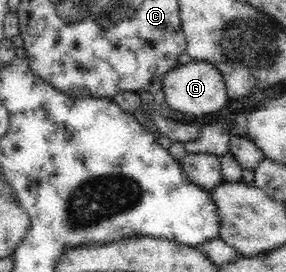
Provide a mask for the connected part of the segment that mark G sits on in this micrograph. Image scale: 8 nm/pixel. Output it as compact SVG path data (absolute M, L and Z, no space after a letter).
M191 61L183 65L178 64L172 70L167 71L162 82L162 91L165 94L167 104L173 110L185 114L193 114L193 116L203 116L204 114L217 112L229 102L221 71L204 61Z

